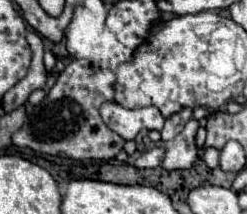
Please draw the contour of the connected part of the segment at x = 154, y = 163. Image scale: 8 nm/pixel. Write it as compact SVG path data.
M154 146L154 148L146 150L142 156L138 156L136 162L134 162L134 166L136 168L158 168L160 162L162 162L162 158L164 158L162 146Z

